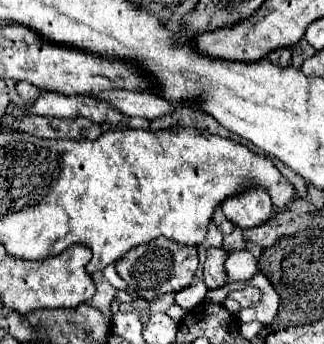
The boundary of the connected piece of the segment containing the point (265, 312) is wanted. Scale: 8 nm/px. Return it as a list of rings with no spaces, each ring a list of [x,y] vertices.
[[[259,272],[257,276],[253,276],[249,280],[249,284],[257,286],[261,290],[261,300],[251,306],[251,308],[245,308],[239,312],[239,320],[241,322],[253,322],[253,320],[259,320],[263,322],[265,326],[269,326],[273,322],[273,318],[277,316],[277,308],[279,308],[279,296],[277,292],[269,286],[269,280]]]

